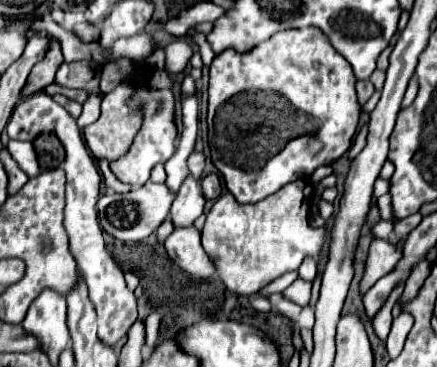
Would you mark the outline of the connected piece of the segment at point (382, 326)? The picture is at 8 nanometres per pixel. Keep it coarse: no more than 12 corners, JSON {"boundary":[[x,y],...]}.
{"boundary":[[398,285],[382,313],[372,321],[374,333],[380,341],[386,341],[392,327],[390,309],[400,297],[404,285]]}

